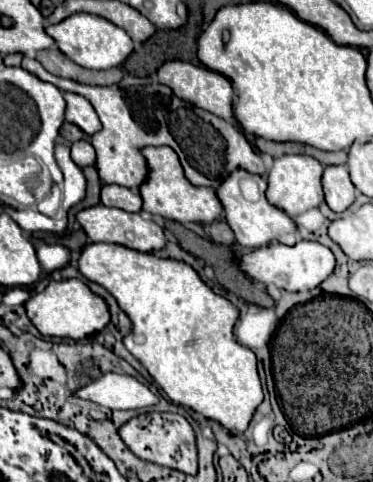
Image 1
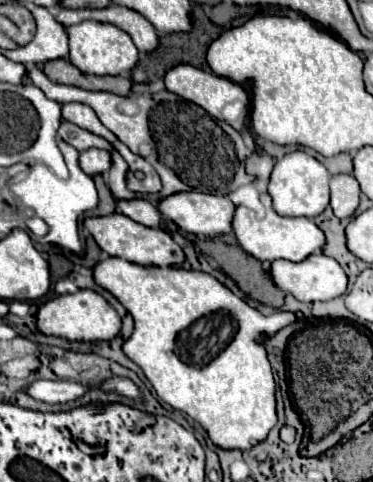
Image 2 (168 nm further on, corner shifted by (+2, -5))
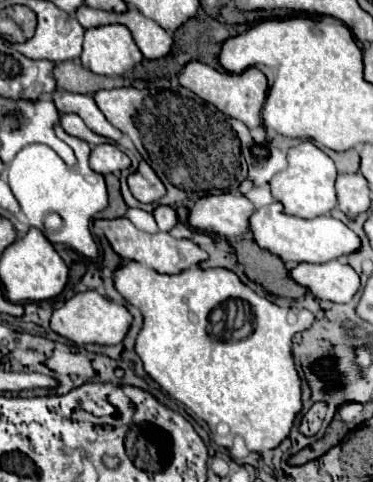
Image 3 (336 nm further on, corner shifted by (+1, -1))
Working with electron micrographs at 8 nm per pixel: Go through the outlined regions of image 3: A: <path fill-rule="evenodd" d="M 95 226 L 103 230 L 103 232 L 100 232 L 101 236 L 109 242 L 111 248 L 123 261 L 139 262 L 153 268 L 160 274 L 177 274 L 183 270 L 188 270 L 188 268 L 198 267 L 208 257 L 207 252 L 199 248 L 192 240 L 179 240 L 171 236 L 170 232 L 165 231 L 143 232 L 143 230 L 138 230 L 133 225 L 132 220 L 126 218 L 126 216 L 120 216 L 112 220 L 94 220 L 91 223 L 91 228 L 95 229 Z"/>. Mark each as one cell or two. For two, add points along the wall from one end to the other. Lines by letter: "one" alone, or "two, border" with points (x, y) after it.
A: one

